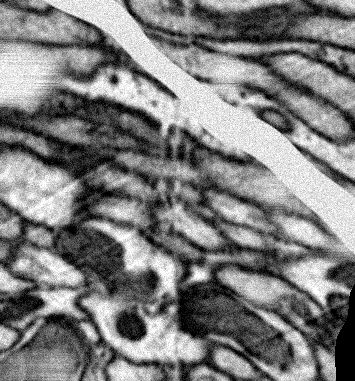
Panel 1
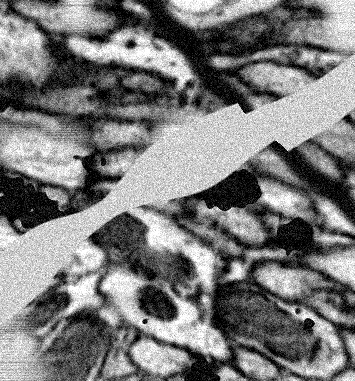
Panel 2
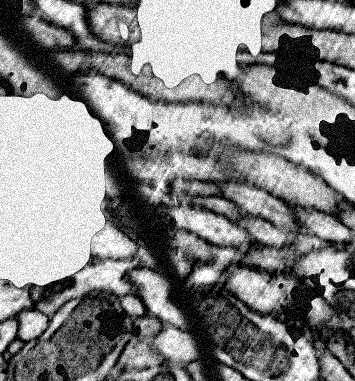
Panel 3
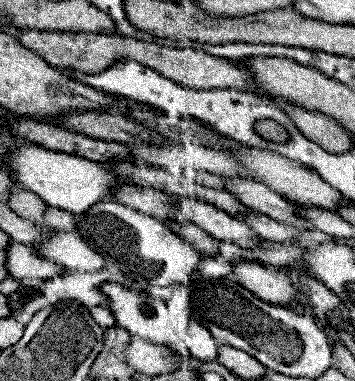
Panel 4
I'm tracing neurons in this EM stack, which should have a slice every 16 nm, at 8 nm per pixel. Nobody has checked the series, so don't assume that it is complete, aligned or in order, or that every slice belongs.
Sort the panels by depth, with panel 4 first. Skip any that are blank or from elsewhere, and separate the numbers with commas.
4, 3, 1, 2

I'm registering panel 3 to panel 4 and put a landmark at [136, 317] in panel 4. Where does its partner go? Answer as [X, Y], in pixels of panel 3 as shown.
[169, 305]

